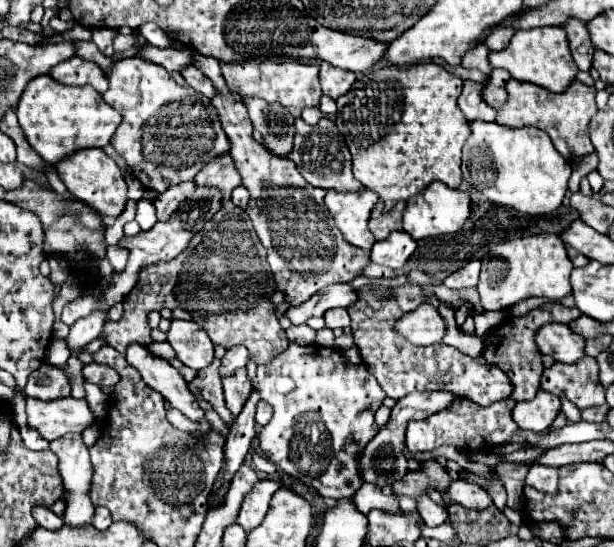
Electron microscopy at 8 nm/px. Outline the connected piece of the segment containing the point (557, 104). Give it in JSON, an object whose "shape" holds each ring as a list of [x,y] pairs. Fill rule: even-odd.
{"shape":[[[511,79],[507,81],[507,93],[509,93],[509,101],[501,111],[497,111],[497,123],[505,123],[509,127],[531,125],[547,131],[555,149],[567,161],[581,159],[595,151],[589,139],[589,121],[597,113],[595,87],[583,85],[581,81],[575,79],[565,93],[547,93],[547,89],[539,89],[537,85],[523,85]]]}

